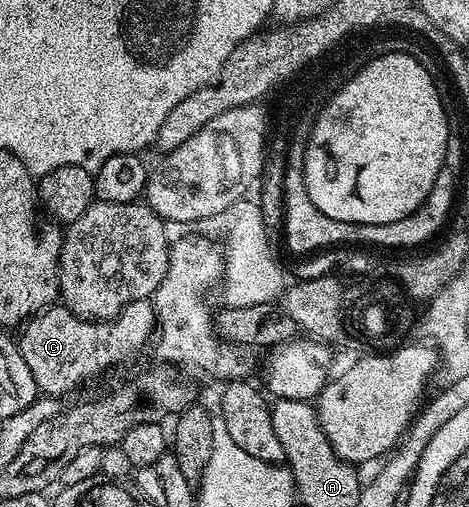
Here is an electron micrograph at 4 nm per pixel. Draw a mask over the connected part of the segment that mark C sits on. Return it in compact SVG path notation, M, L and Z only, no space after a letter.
M136 300L128 304L113 320L84 320L64 306L50 306L43 312L26 320L20 329L19 347L31 378L35 378L38 389L46 397L62 398L73 392L84 380L113 368L116 364L125 364L145 343L152 341L157 327L157 315L149 300Z

